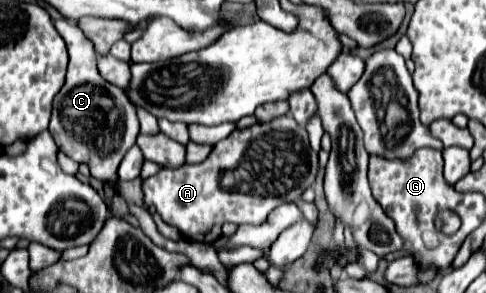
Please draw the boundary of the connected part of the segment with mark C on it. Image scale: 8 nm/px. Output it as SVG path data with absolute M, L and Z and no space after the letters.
M60 19L54 25L60 37L66 41L70 63L66 83L54 99L50 133L64 155L74 159L76 163L86 163L90 167L92 177L116 183L116 169L138 137L136 107L128 101L122 89L110 85L100 77L100 73L96 73L94 47L90 39L80 31L80 27L68 23L66 19Z

